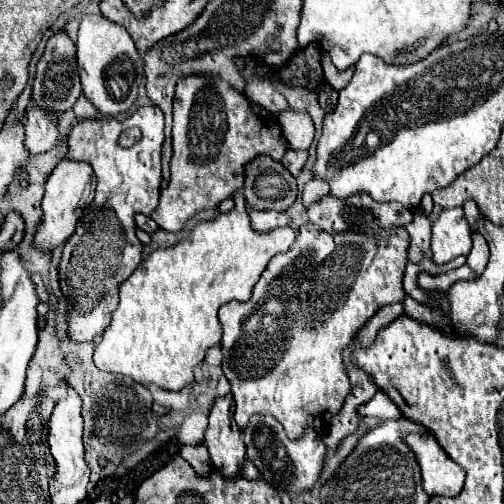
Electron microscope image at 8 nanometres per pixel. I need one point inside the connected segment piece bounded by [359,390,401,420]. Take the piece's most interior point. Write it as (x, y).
(381, 407)

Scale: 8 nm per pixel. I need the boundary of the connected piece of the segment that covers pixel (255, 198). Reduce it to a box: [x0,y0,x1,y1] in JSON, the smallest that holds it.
[243,156,297,212]

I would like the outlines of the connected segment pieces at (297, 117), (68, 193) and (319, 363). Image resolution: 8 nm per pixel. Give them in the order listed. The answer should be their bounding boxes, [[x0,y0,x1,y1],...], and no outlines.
[[281,112,313,150],[33,160,95,250],[219,222,407,440]]

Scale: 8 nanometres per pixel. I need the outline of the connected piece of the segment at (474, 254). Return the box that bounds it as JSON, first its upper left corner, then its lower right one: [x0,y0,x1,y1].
[467,232,489,276]

